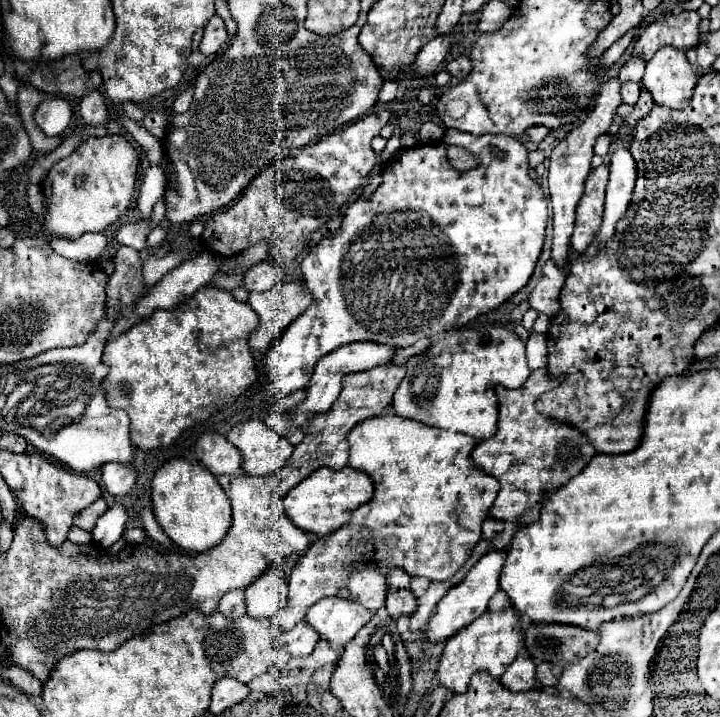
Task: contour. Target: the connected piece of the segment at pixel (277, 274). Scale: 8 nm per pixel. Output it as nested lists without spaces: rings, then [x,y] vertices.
[[[261,261],[255,263],[247,273],[243,285],[247,291],[269,291],[283,275],[283,267],[279,267],[275,261]]]

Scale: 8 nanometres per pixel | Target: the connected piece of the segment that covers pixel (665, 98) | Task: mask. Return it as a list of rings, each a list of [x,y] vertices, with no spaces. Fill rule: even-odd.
[[[661,47],[651,61],[647,61],[643,87],[649,89],[655,103],[671,109],[681,109],[689,103],[697,75],[685,57],[683,49]]]

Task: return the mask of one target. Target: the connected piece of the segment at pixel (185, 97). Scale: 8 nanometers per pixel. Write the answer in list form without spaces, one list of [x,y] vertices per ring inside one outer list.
[[[190,87],[184,91],[180,96],[177,97],[175,102],[172,105],[172,110],[175,113],[185,113],[190,107],[192,98],[193,98],[194,88]]]

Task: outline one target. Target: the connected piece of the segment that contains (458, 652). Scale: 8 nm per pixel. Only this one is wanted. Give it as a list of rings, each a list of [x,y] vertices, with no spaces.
[[[507,607],[503,611],[485,611],[481,617],[459,629],[457,635],[453,635],[445,643],[437,667],[437,677],[441,685],[451,689],[453,693],[463,693],[467,691],[471,675],[477,671],[489,671],[495,679],[499,679],[521,649],[523,649],[523,633],[519,627],[517,611],[513,607]]]

